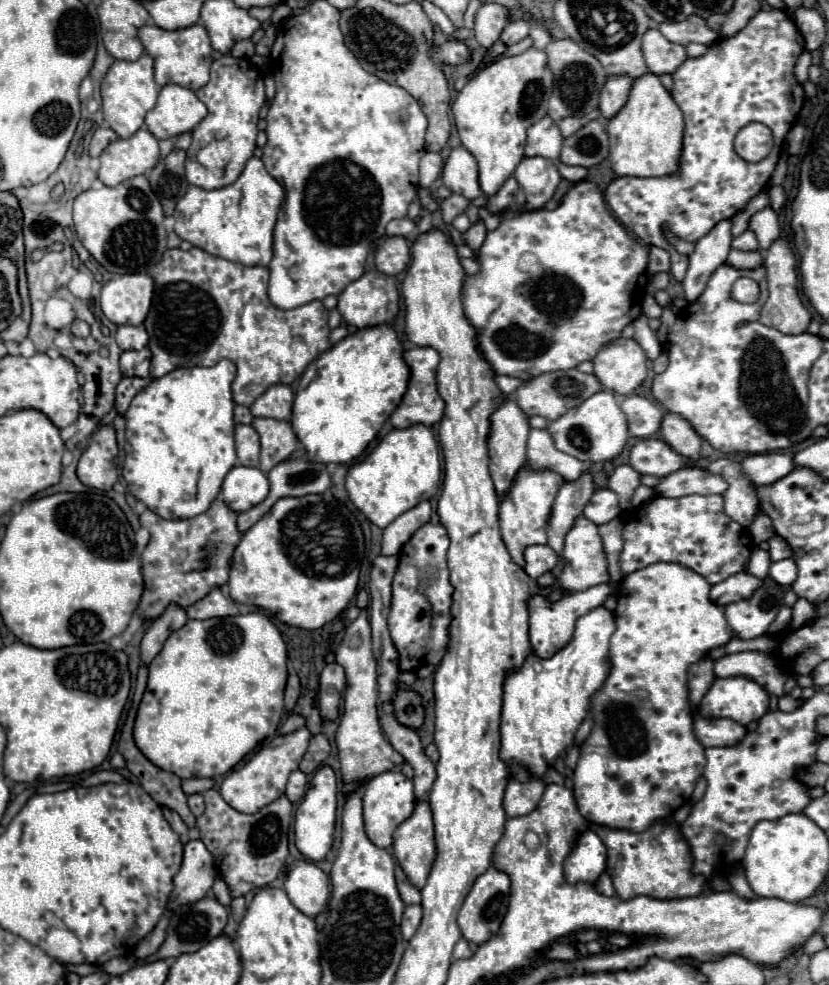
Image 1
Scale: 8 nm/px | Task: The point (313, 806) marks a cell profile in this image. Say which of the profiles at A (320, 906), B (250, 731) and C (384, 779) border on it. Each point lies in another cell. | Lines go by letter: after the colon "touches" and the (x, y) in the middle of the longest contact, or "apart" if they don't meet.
A: touches (310, 860)
B: apart
C: apart

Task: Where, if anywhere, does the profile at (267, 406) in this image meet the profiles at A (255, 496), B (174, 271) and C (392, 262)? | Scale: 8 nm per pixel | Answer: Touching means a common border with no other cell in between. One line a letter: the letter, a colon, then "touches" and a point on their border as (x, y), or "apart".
A: apart
B: touches (267, 389)
C: apart

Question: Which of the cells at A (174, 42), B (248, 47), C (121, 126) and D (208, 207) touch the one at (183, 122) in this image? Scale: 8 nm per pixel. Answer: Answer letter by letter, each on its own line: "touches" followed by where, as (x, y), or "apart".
A: touches (179, 85)
B: apart
C: touches (152, 108)
D: apart

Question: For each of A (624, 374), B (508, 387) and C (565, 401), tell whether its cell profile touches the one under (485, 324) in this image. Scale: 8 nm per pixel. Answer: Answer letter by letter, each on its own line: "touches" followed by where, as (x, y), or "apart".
A: touches (603, 345)
B: touches (511, 376)
C: touches (550, 371)

